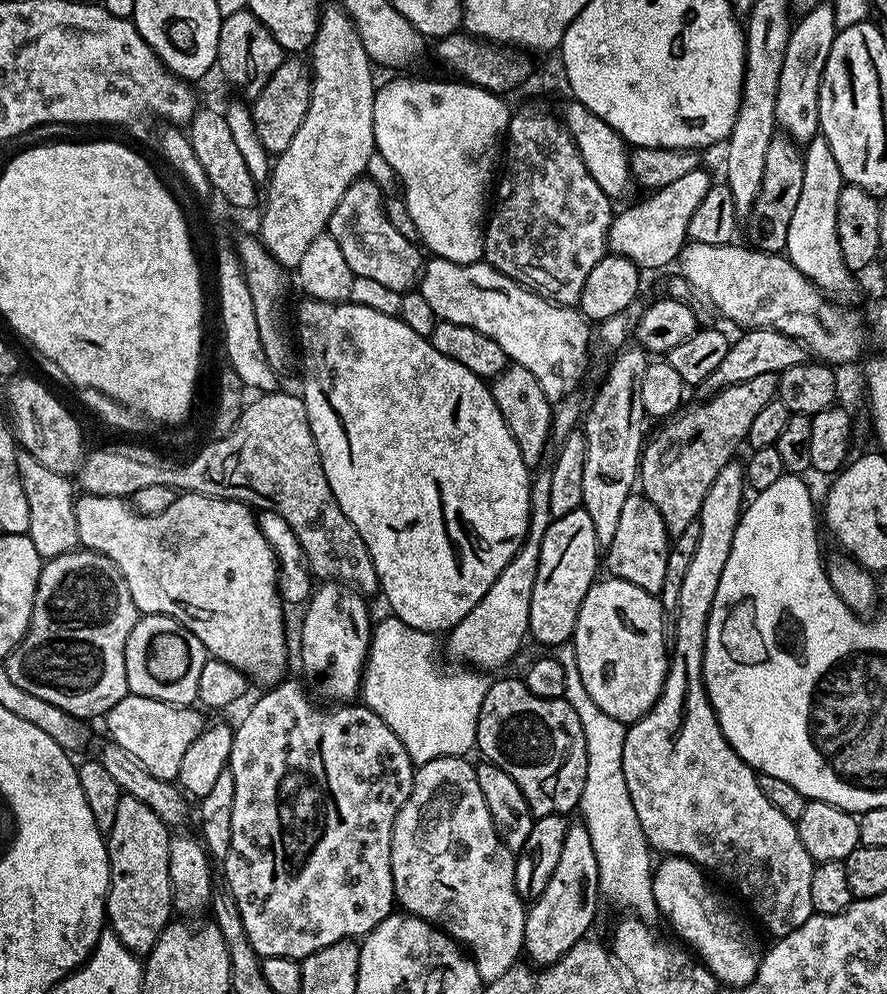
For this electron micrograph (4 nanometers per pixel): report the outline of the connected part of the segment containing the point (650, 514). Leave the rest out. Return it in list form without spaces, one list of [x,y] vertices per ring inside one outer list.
[[[634,494],[626,498],[622,506],[622,515],[618,517],[618,530],[614,542],[606,550],[606,564],[613,577],[626,582],[634,582],[642,590],[658,594],[666,582],[666,562],[670,551],[670,537],[658,506],[650,502],[643,494]]]

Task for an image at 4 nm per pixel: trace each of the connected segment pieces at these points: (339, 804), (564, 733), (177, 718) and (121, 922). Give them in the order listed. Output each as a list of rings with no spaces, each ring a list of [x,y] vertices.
[[[285,678],[279,684],[271,685],[267,690],[261,691],[264,693],[253,702],[252,709],[241,718],[240,725],[238,723],[235,725],[232,733],[232,749],[230,750],[227,767],[234,774],[234,814],[230,817],[230,850],[222,862],[224,880],[228,883],[226,885],[226,891],[236,903],[238,914],[242,918],[242,926],[246,930],[246,938],[250,942],[250,946],[254,946],[254,950],[261,958],[265,956],[285,956],[291,960],[299,961],[310,954],[314,954],[318,950],[322,950],[322,946],[330,946],[334,942],[349,938],[363,938],[368,933],[373,932],[387,916],[393,915],[396,891],[394,890],[394,882],[392,881],[392,827],[396,821],[397,814],[400,812],[400,807],[404,805],[406,798],[410,794],[414,775],[414,765],[410,754],[406,754],[406,746],[402,746],[402,742],[398,742],[398,734],[394,734],[394,730],[390,730],[390,726],[386,726],[386,722],[382,722],[382,718],[378,718],[378,714],[374,714],[374,710],[370,710],[360,702],[344,702],[339,706],[329,707],[332,708],[329,712],[323,712],[319,708],[319,706],[321,707],[319,703],[316,703],[317,705],[311,704],[304,697],[305,685],[303,683],[301,684],[296,680],[291,680],[291,678]]]
[[[520,678],[493,679],[478,714],[476,748],[487,763],[498,765],[518,782],[518,790],[526,794],[533,817],[564,816],[579,805],[582,786],[586,782],[586,738],[582,734],[582,722],[578,722],[578,714],[574,714],[574,706],[570,706],[568,700],[538,698],[538,694],[530,694]]]
[[[129,694],[107,712],[106,721],[108,720],[108,732],[112,735],[109,736],[111,743],[122,746],[126,754],[138,758],[138,762],[142,762],[142,766],[146,766],[146,770],[150,770],[154,778],[175,781],[186,750],[190,750],[194,738],[198,738],[198,734],[205,730],[206,720],[199,714],[201,715],[192,706]]]
[[[121,795],[114,826],[106,834],[108,846],[107,927],[131,952],[147,954],[173,919],[170,886],[170,828],[138,798]]]

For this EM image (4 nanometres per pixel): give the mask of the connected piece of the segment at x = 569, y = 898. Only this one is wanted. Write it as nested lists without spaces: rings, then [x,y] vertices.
[[[573,821],[563,836],[561,855],[546,889],[525,913],[524,949],[531,963],[536,962],[540,968],[553,964],[589,933],[600,903],[599,883],[598,864],[589,831],[583,821]]]

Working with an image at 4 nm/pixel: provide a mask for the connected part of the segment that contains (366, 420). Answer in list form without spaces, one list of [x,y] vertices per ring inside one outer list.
[[[304,298],[297,308],[295,305],[294,324],[298,329],[302,372],[304,368],[302,399],[314,442],[318,446],[322,470],[326,474],[326,482],[330,482],[330,490],[342,514],[350,518],[354,530],[358,530],[362,542],[366,542],[366,550],[370,550],[379,591],[384,591],[384,600],[392,607],[389,608],[391,615],[406,622],[406,626],[414,626],[433,634],[447,633],[458,626],[458,622],[462,622],[462,618],[466,618],[466,614],[470,614],[470,610],[474,610],[478,602],[482,602],[490,586],[494,586],[498,574],[502,574],[510,558],[518,554],[528,533],[532,476],[526,462],[522,462],[522,454],[518,450],[518,442],[514,442],[514,434],[510,434],[494,402],[492,389],[479,376],[466,370],[462,362],[454,362],[454,358],[438,354],[429,337],[414,334],[414,330],[410,330],[410,326],[406,326],[406,322],[402,322],[399,316],[378,314],[378,310],[370,310],[370,306],[358,306],[351,302],[331,304],[325,300]]]

